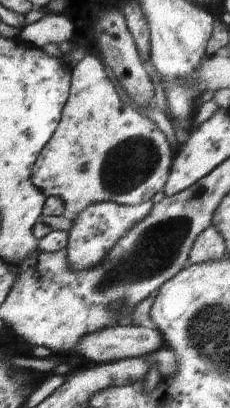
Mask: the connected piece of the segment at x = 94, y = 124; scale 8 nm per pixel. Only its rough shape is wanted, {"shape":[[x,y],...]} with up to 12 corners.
{"shape":[[87,53],[31,181],[65,216],[138,205],[173,156]]}

